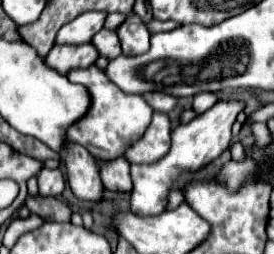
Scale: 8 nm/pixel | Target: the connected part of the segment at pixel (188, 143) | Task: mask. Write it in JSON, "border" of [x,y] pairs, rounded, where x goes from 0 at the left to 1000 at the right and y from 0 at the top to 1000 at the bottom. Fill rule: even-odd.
{"border":[[[792,398],[777,429],[712,461],[697,484],[653,492],[646,508],[624,516],[624,587],[595,626],[580,626],[573,642],[485,650],[478,657],[478,705],[485,705],[478,831],[500,846],[580,846],[588,831],[602,831],[609,760],[631,744],[639,705],[661,681],[726,673],[836,579],[843,500],[887,429],[894,429],[887,398]]]}

